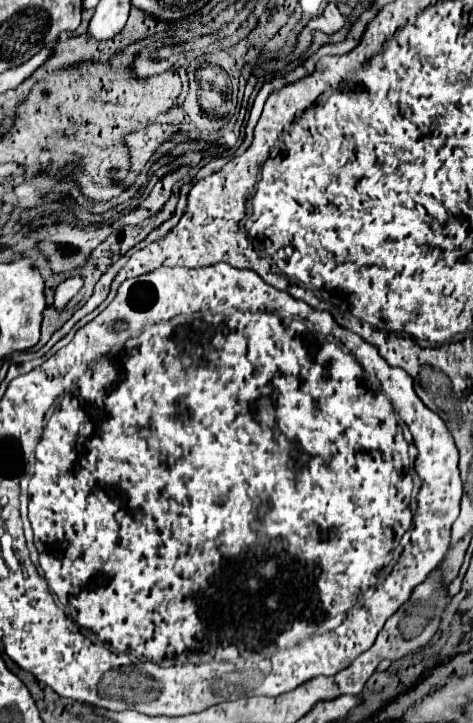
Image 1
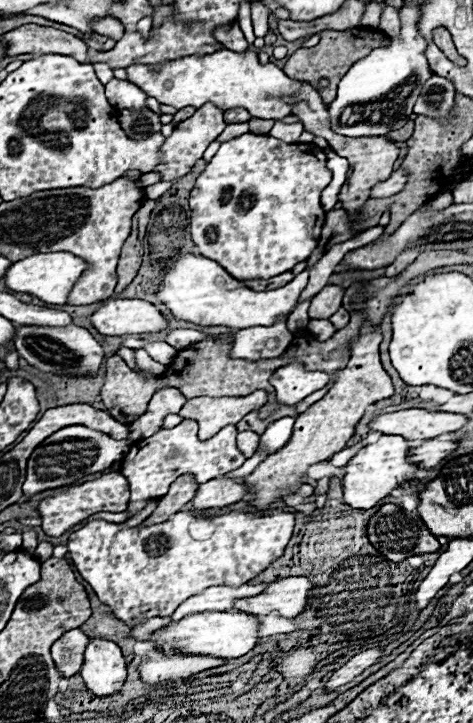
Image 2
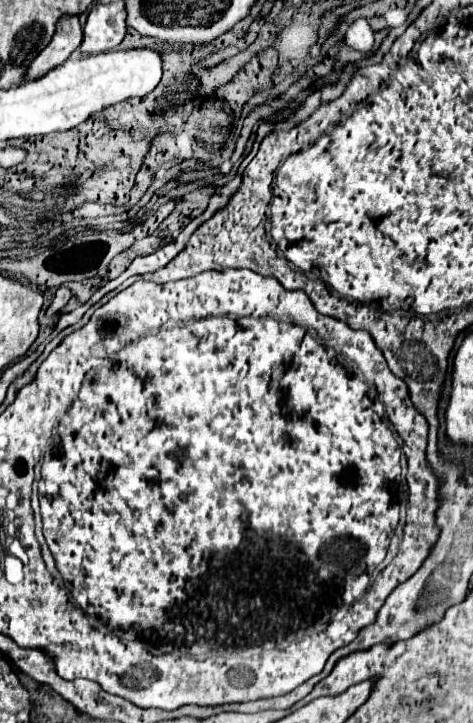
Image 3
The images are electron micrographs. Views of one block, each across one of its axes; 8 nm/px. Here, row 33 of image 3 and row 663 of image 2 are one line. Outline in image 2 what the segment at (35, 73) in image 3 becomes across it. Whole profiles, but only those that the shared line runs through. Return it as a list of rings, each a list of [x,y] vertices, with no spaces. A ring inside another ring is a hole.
[[[80,628],[68,630],[52,644],[54,664],[64,674],[64,678],[70,678],[80,670],[84,650],[88,644],[90,644],[90,638]]]

